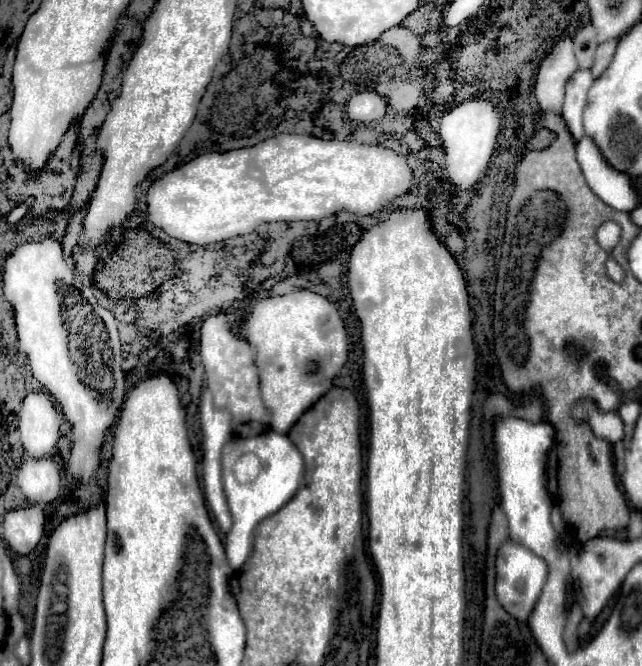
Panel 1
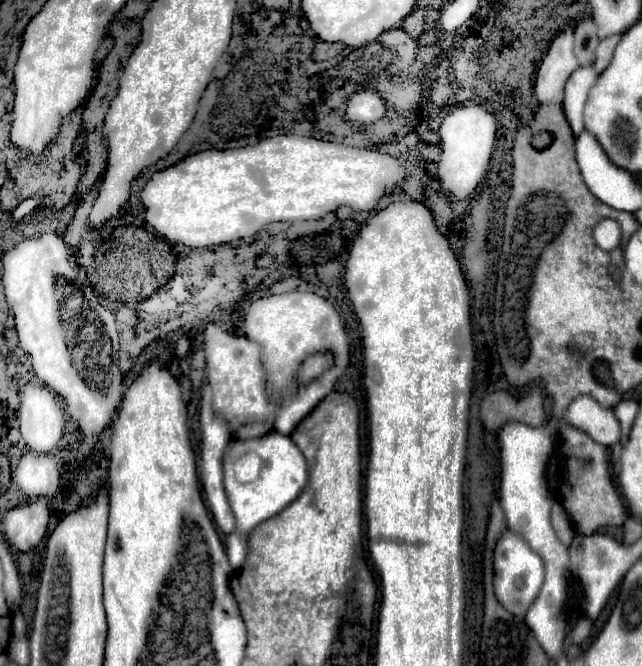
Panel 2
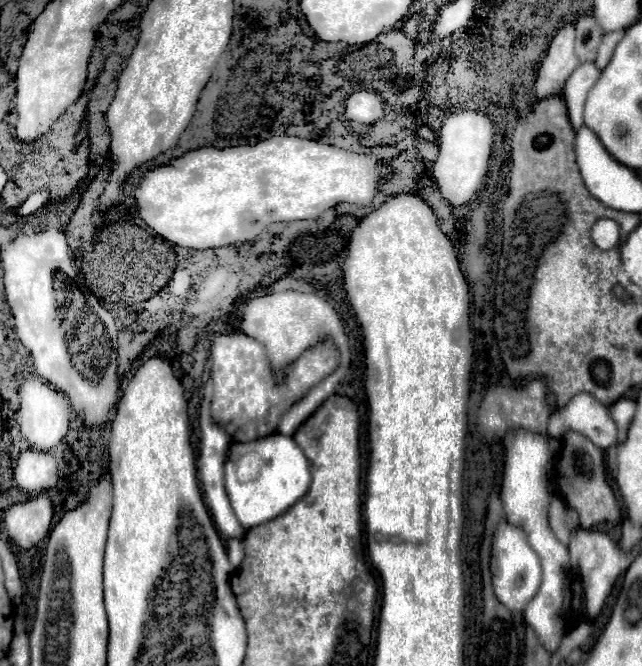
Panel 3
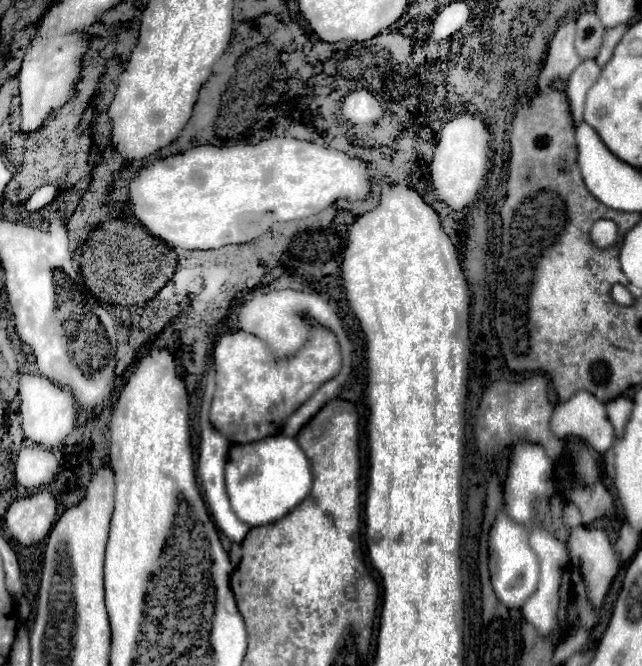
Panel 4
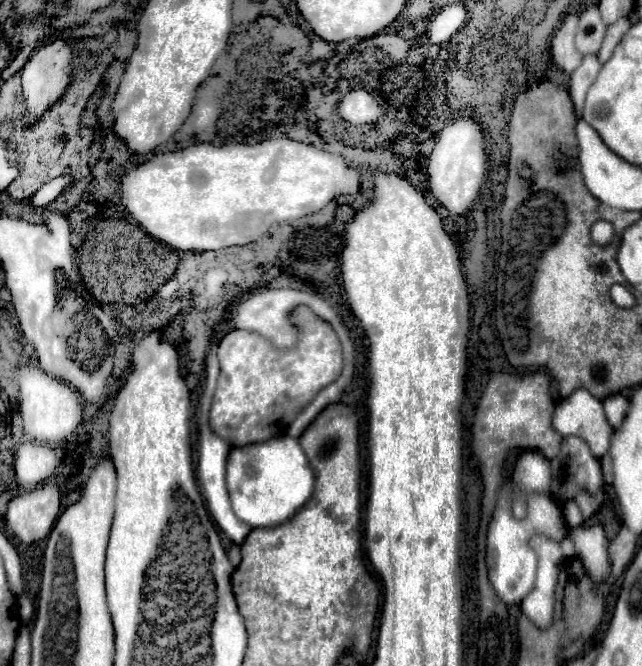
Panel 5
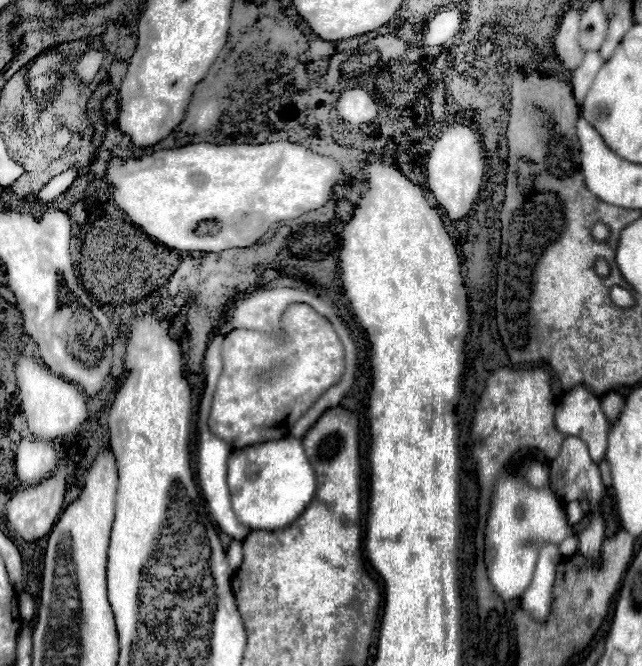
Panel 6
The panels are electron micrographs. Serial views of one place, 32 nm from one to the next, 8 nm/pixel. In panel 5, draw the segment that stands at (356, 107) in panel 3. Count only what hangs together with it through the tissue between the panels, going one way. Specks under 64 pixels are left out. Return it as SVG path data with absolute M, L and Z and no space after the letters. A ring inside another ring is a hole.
M350 90L342 96L338 104L338 114L342 120L360 126L376 122L380 116L380 106L374 96L366 90Z

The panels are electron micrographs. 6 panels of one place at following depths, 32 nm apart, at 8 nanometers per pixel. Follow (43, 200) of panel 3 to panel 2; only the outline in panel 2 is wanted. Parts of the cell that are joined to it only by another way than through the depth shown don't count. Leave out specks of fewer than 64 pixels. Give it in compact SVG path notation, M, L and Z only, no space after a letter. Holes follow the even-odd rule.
M34 196L19 204L19 206L16 207L11 213L12 221L17 222L21 220L24 216L34 211L40 204L40 200L41 199L39 196Z

